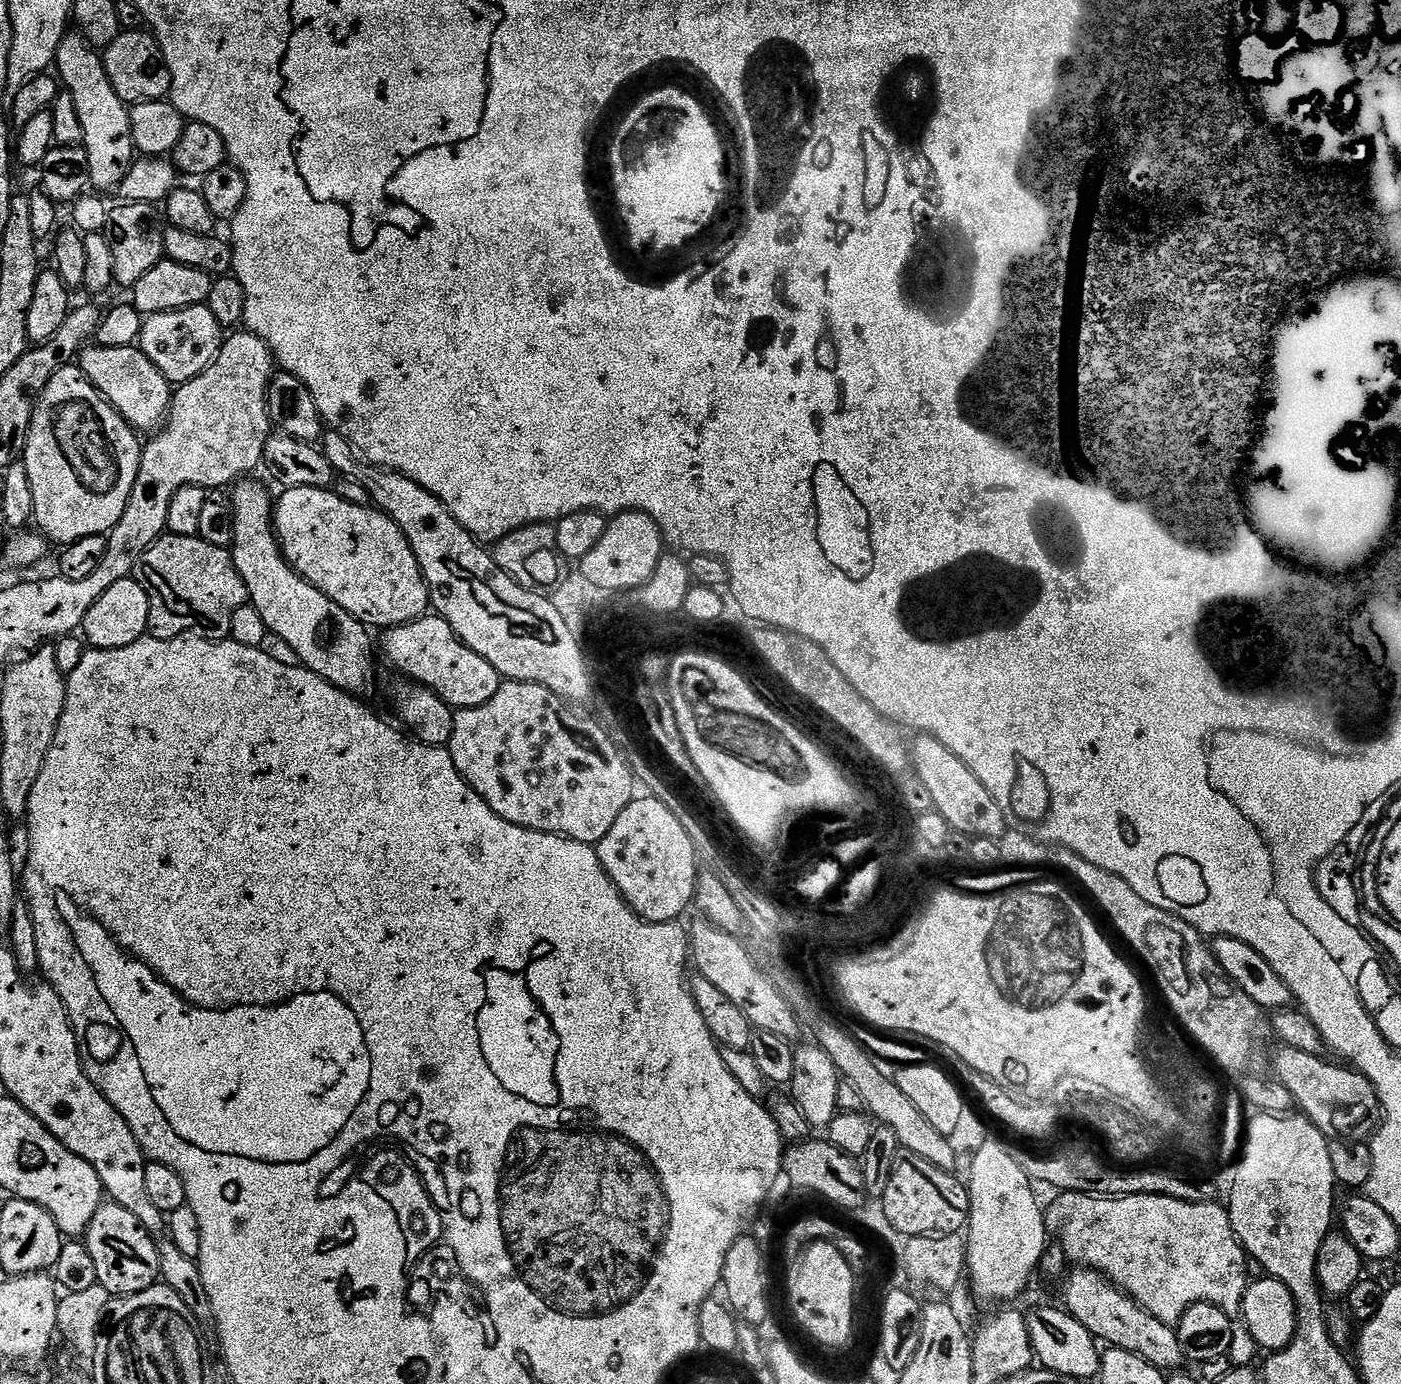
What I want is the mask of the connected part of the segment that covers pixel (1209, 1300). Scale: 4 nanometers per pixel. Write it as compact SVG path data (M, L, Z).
M1061 1192L1056 1201L1046 1208L1044 1220L1048 1224L1049 1233L1061 1246L1065 1248L1067 1259L1073 1265L1093 1268L1094 1271L1100 1272L1106 1279L1111 1280L1121 1292L1127 1294L1131 1300L1140 1308L1145 1308L1154 1318L1158 1318L1158 1322L1175 1326L1182 1318L1182 1314L1186 1314L1186 1310L1190 1310L1190 1306L1195 1304L1209 1304L1210 1306L1218 1306L1218 1310L1225 1312L1227 1316L1233 1318L1240 1316L1240 1307L1244 1301L1244 1295L1248 1289L1250 1282L1267 1279L1267 1272L1262 1262L1258 1258L1246 1255L1240 1239L1234 1234L1232 1223L1228 1217L1228 1209L1223 1203L1214 1204L1195 1204L1194 1202L1186 1202L1178 1198L1166 1198L1165 1196L1155 1196L1154 1194L1138 1194L1137 1196L1094 1196L1086 1192Z

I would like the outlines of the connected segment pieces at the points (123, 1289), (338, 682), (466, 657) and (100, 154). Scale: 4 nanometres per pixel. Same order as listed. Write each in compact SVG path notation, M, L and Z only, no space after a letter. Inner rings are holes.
M111 1202L101 1204L98 1214L94 1214L88 1227L86 1243L90 1258L94 1258L94 1267L98 1270L98 1285L109 1292L109 1297L138 1294L160 1280L156 1240L153 1233L147 1232L138 1222L138 1218L130 1214L130 1210L122 1210L122 1206Z
M244 478L231 489L232 509L234 510L234 538L232 539L232 561L242 574L242 582L250 597L250 604L257 608L265 622L267 631L277 636L303 667L318 674L326 682L343 692L350 692L357 698L364 695L376 684L376 660L372 657L372 640L368 637L369 629L354 619L338 602L334 602L322 590L306 582L288 564L280 542L276 539L272 527L274 496L271 496L256 478Z
M425 614L408 624L387 629L383 636L384 652L389 662L398 671L405 672L409 681L439 694L453 709L482 706L494 698L501 686L502 677L496 673L494 666L467 648L451 626L438 615Z
M78 34L61 36L54 72L63 91L68 92L74 100L74 107L82 124L82 146L88 159L89 185L97 193L108 194L104 192L110 191L111 188L112 191L117 189L122 178L126 178L134 159L129 109L122 102L122 98L114 94L114 86L110 86L110 78L104 69L103 55Z

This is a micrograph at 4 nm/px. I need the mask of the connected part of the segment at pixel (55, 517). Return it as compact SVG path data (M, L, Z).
M79 366L60 368L52 375L50 382L46 382L42 394L36 399L36 409L30 422L22 462L26 466L26 474L30 474L30 490L34 490L34 514L32 519L35 527L53 545L63 546L78 542L78 538L102 536L111 532L114 526L118 526L118 518L122 518L122 510L126 510L126 502L130 502L130 490L134 490L134 478L138 478L138 466L140 465L142 451L142 440L139 440L139 438L141 439L137 429L131 428L122 418L122 414L118 414L118 410L114 410L114 406L108 404L107 400L101 396L100 391L84 378L84 371Z

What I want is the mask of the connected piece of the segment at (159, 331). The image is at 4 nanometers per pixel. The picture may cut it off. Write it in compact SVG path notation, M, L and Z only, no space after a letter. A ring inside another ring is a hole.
M195 304L182 310L143 317L138 347L154 366L158 366L169 384L179 386L190 382L190 378L202 374L202 370L210 366L225 339L225 329L220 327L218 318L210 314L207 304Z

